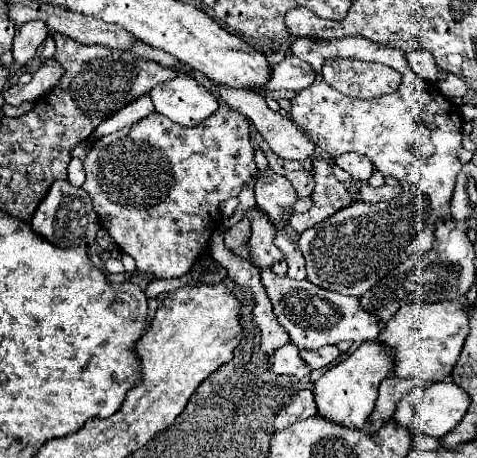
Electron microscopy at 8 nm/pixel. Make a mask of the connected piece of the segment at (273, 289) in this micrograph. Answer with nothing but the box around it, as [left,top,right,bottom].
[261,268,379,350]

